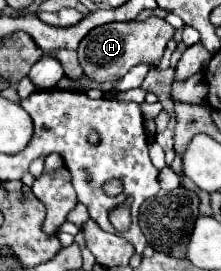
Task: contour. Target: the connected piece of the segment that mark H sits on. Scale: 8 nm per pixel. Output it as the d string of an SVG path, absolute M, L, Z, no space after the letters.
M148 18L144 22L110 22L90 30L80 46L78 46L78 60L84 68L84 74L94 82L110 82L122 78L132 66L140 62L148 62L156 66L162 58L166 42L174 36L174 28L158 18Z

